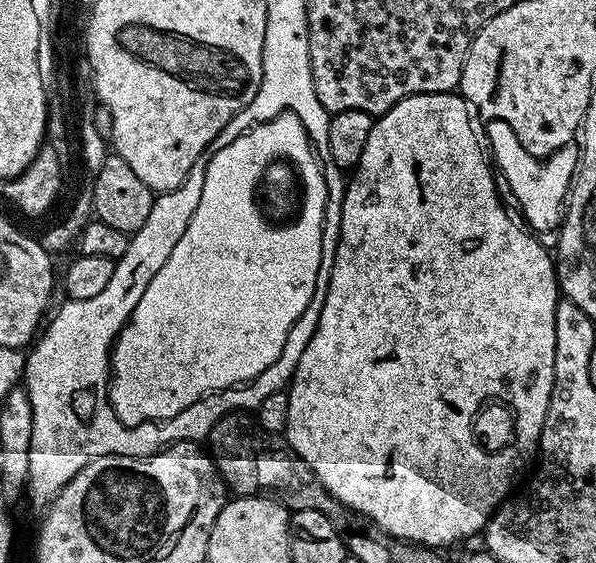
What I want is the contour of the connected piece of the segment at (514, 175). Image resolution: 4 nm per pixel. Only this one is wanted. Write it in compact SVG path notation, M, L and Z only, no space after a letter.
M490 119L485 124L485 131L483 127L483 133L485 136L487 147L496 167L496 170L501 173L504 179L507 181L508 187L511 189L518 205L521 207L521 211L524 217L527 219L526 224L536 232L549 231L551 229L556 230L561 223L563 217L563 210L565 207L568 193L572 188L572 182L576 178L576 171L580 166L580 146L572 143L567 146L561 147L553 155L548 155L545 158L527 153L523 148L522 142L515 136L515 131L508 125L507 122L502 119Z

